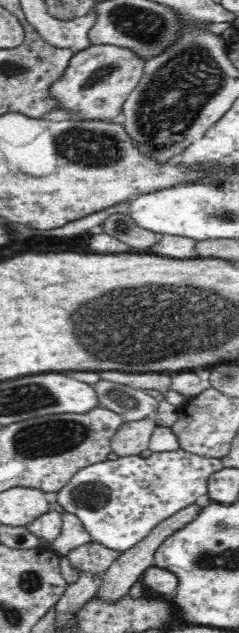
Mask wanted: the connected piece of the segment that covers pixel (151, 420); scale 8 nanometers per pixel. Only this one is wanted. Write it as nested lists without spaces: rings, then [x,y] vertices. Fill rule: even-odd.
[[[154,416],[122,422],[111,440],[112,451],[119,454],[119,458],[147,454],[153,430],[157,426]]]

